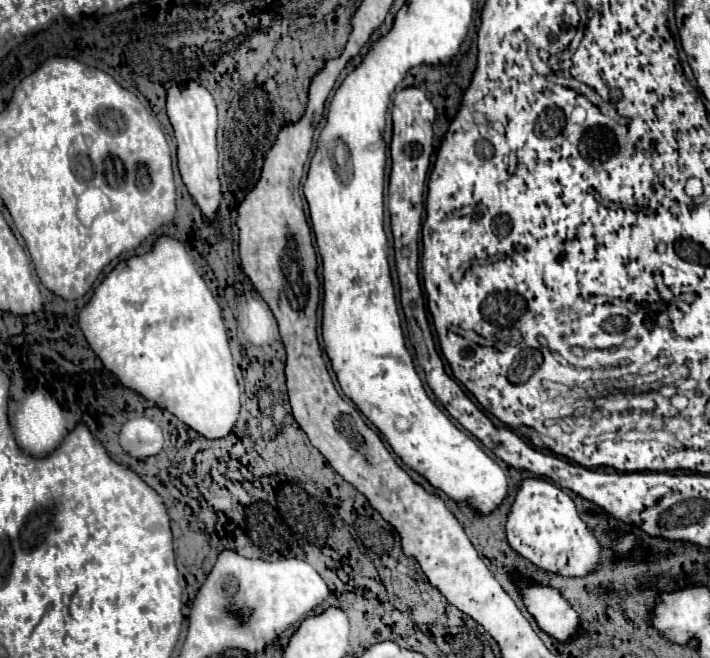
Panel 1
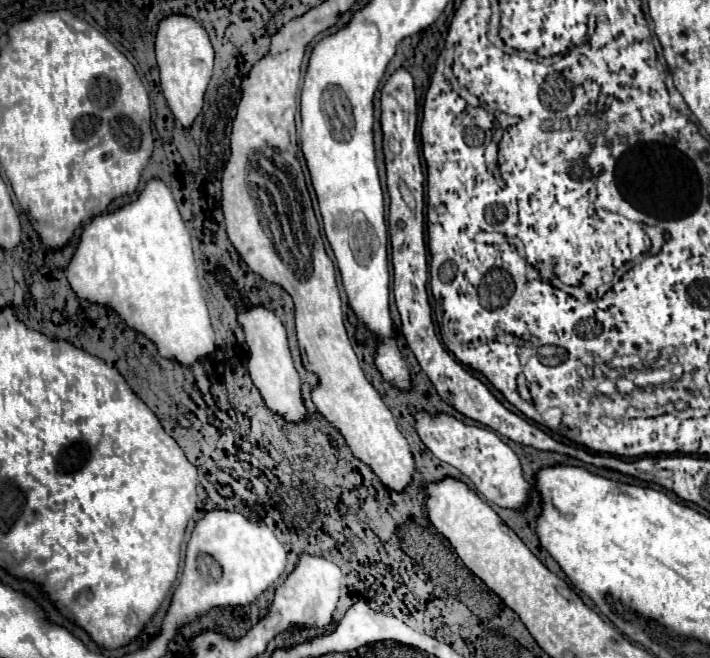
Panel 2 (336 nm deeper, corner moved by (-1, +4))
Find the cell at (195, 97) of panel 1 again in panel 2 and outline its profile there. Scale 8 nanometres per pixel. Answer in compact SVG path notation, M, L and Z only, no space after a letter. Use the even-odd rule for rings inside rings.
M180 14L168 16L158 26L156 58L160 68L160 86L174 118L184 128L192 128L194 120L202 112L204 94L214 68L214 50L206 32L190 16L180 16Z

